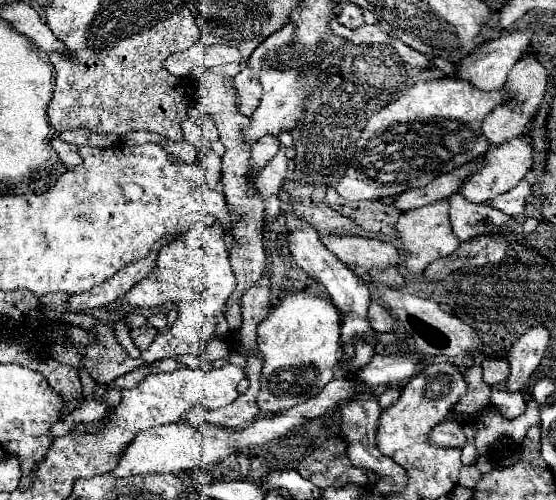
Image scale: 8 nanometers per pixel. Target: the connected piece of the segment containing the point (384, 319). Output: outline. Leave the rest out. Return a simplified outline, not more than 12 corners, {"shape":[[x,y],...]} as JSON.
{"shape":[[370,302],[368,318],[376,332],[394,332],[396,318]]}

